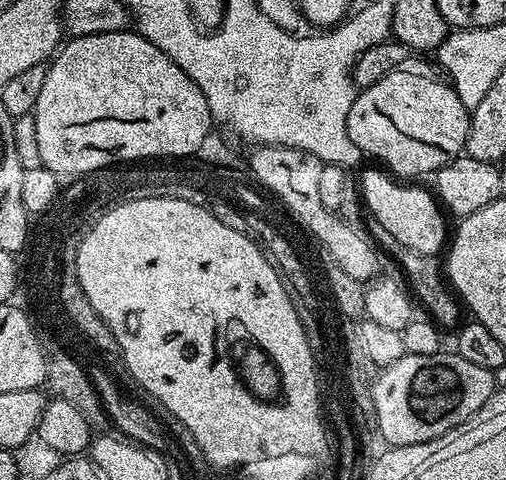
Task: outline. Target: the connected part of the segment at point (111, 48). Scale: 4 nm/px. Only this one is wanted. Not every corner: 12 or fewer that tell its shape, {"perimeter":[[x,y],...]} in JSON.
{"perimeter":[[137,30],[76,35],[32,112],[64,177],[193,156],[208,101]]}

